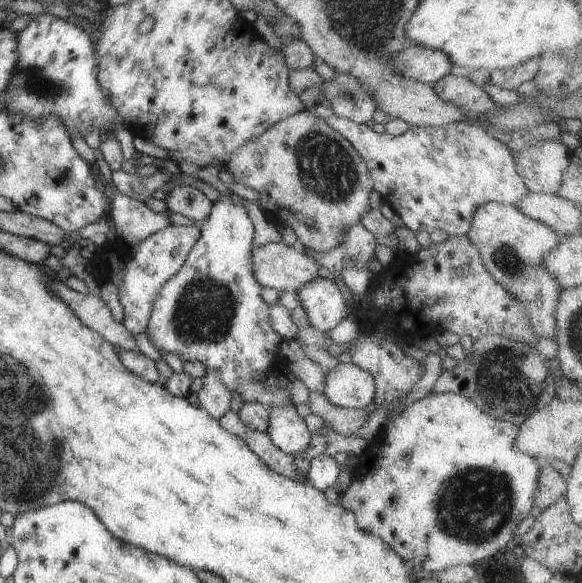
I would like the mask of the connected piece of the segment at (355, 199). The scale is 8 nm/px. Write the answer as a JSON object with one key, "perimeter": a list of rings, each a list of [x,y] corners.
{"perimeter":[[[305,109],[273,124],[266,132],[243,144],[224,168],[234,175],[235,183],[249,186],[259,193],[259,200],[255,202],[271,214],[271,225],[275,218],[281,227],[291,228],[298,237],[299,247],[313,253],[325,253],[337,247],[342,237],[372,210],[370,198],[374,183],[366,161],[349,140]]]}

